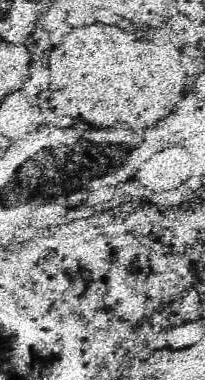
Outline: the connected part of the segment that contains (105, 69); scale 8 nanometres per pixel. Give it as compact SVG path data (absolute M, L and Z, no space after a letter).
M87 24L73 28L49 54L51 108L59 116L79 118L105 128L145 128L179 96L177 80L185 76L171 42L137 40L117 26Z

